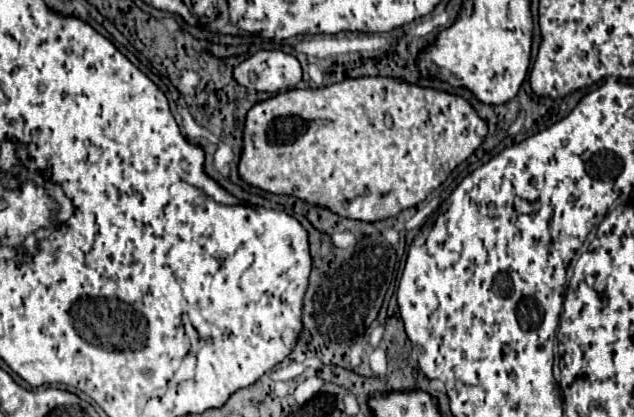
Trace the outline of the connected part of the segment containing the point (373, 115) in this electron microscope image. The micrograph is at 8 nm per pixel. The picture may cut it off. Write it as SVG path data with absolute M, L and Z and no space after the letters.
M377 76L377 78L349 78L349 80L343 80L339 84L317 88L317 90L301 90L301 88L287 90L287 92L281 92L273 98L257 102L245 116L243 144L241 144L241 158L239 158L239 176L243 178L243 182L247 182L249 186L255 186L263 192L297 196L303 202L323 206L323 208L327 208L333 214L339 214L343 218L353 218L353 220L361 220L361 222L379 222L379 220L397 216L401 210L411 208L411 206L419 204L421 200L425 200L425 196L429 192L439 188L447 180L447 176L465 158L469 158L479 148L485 134L487 134L487 124L477 116L477 112L471 108L471 104L459 96L453 96L447 92L437 92L433 88L419 88L415 84L407 84L407 82L393 80L393 78L381 78L381 76Z

